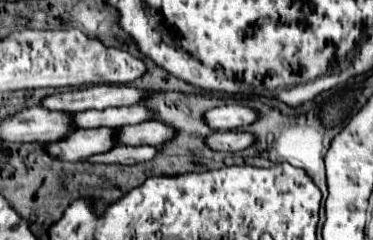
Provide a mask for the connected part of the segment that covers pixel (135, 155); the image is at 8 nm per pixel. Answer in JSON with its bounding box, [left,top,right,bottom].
[89,146,159,164]

